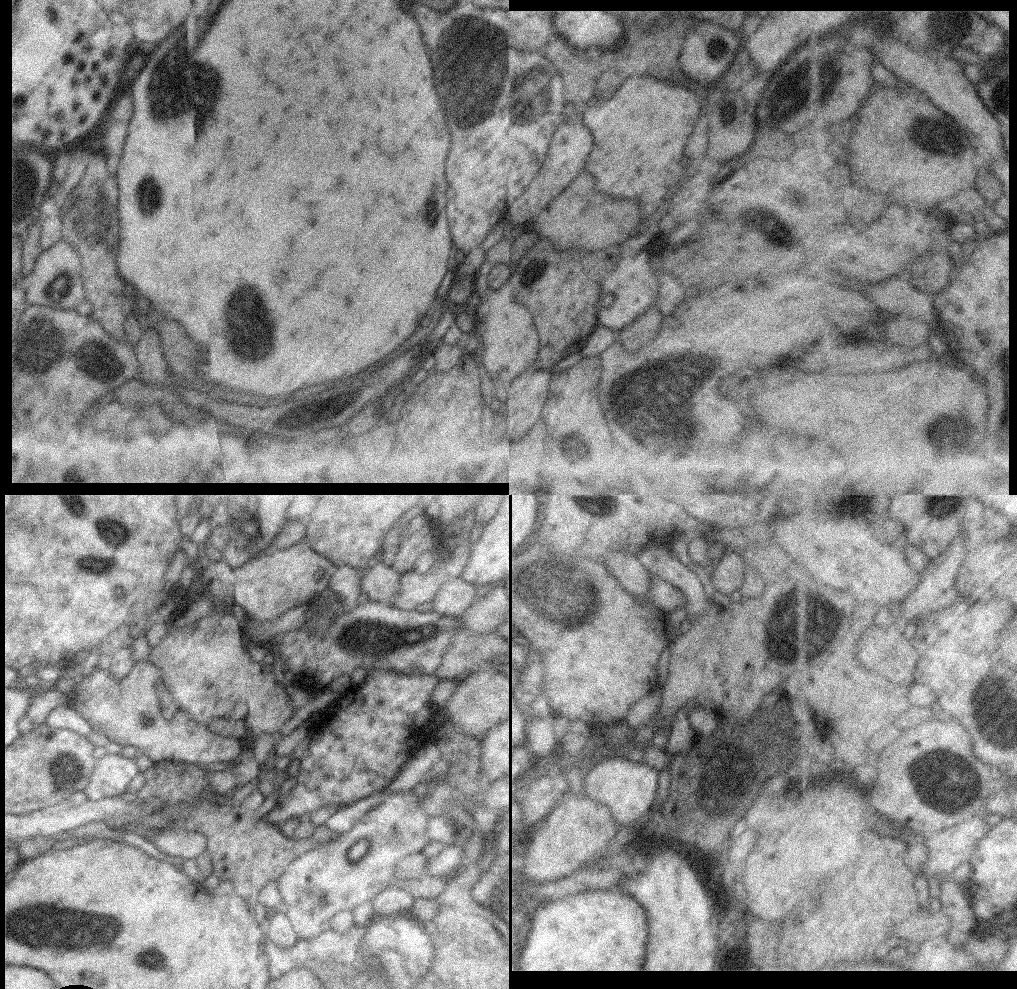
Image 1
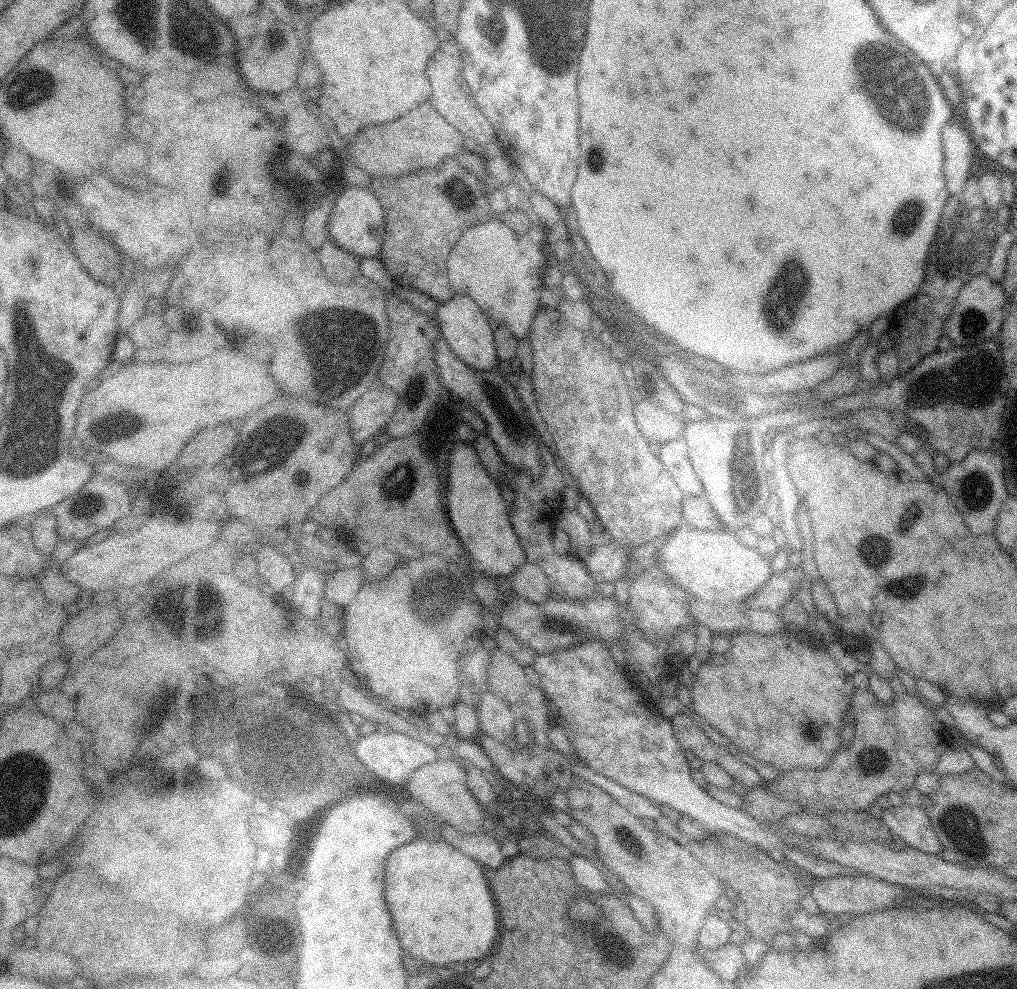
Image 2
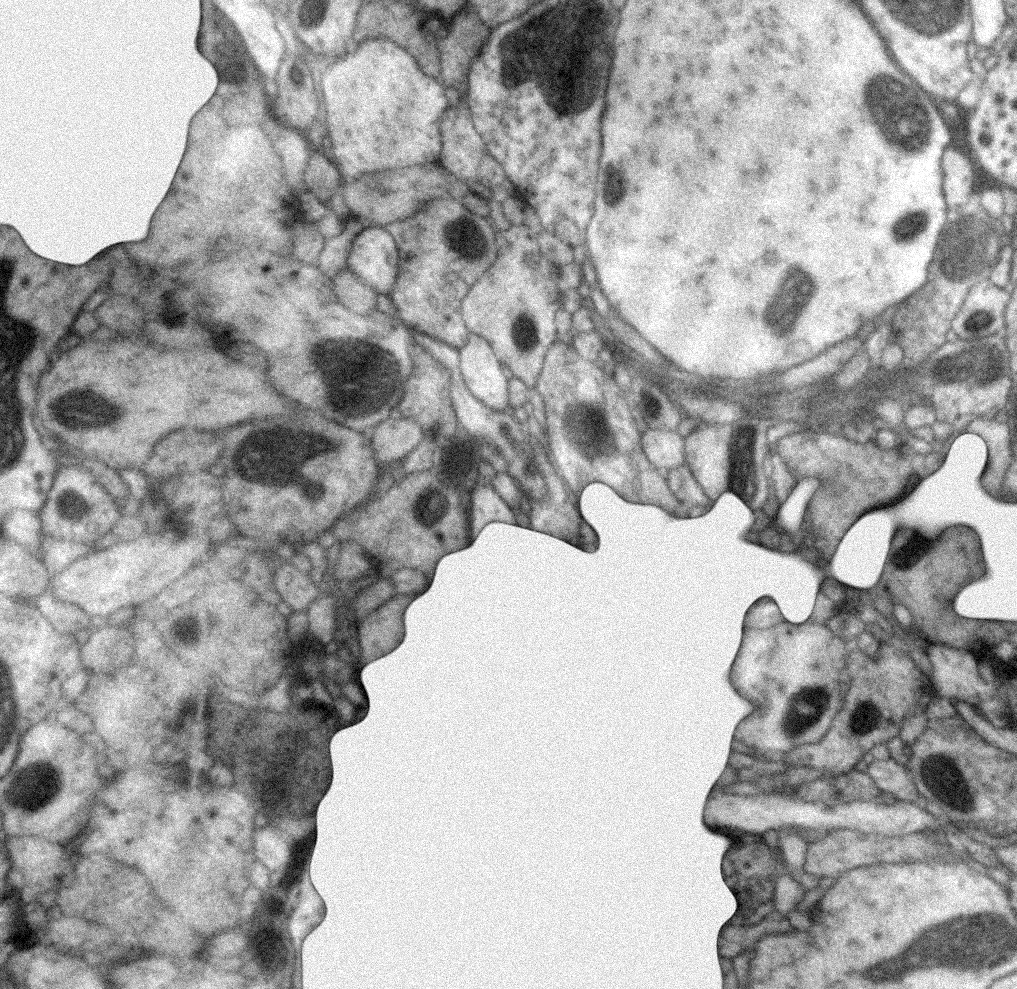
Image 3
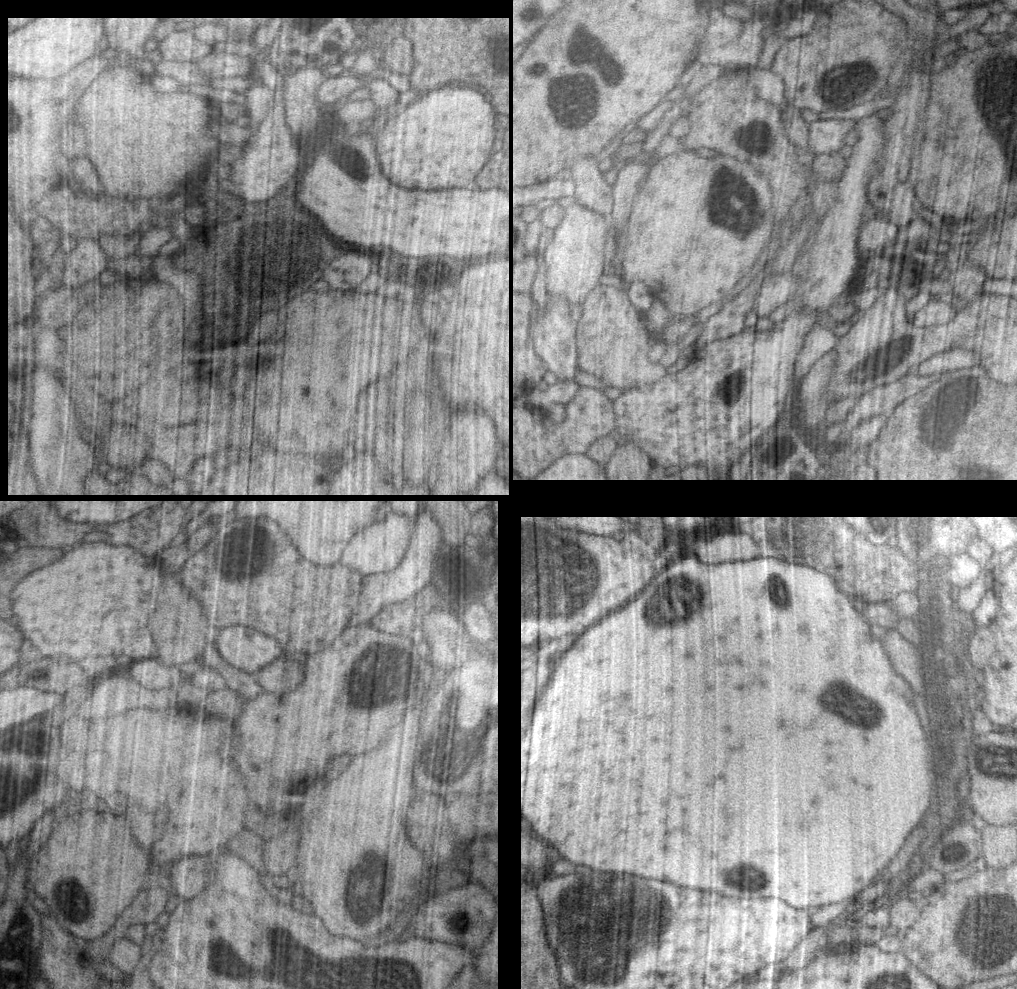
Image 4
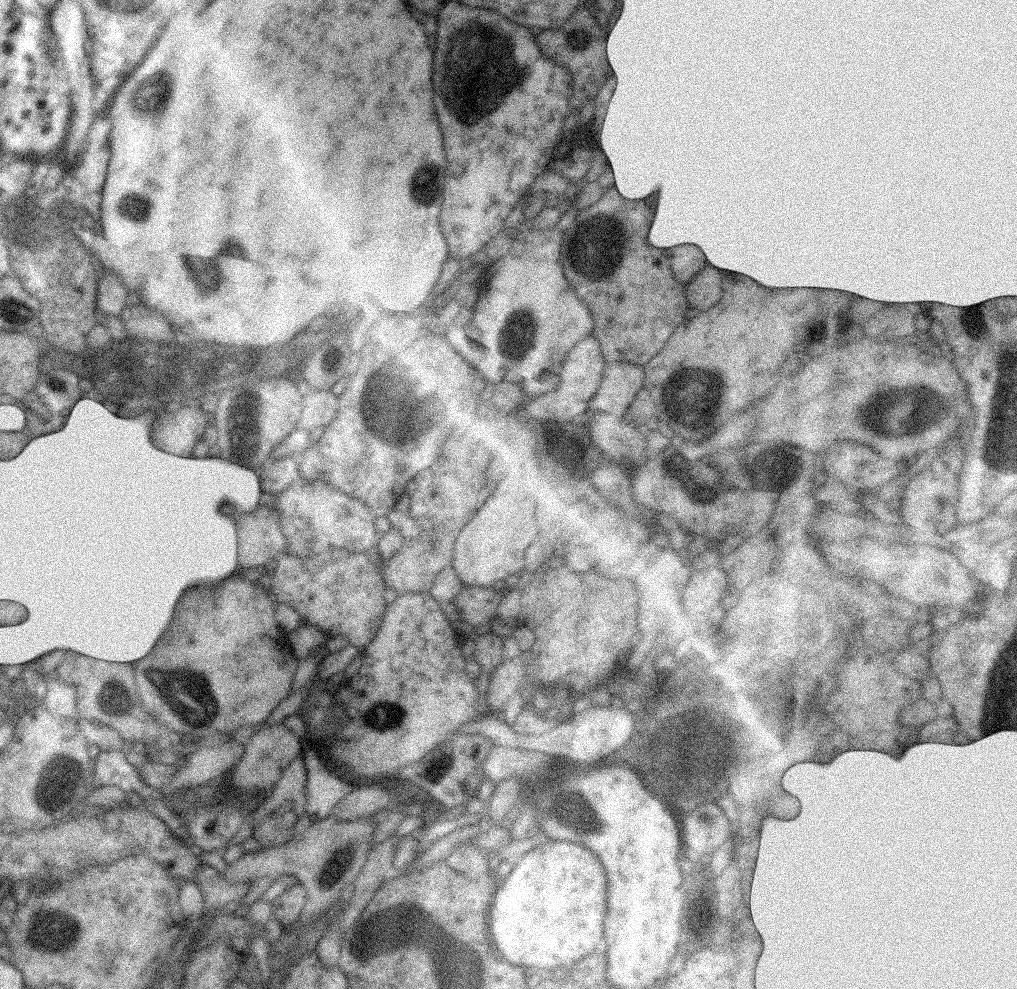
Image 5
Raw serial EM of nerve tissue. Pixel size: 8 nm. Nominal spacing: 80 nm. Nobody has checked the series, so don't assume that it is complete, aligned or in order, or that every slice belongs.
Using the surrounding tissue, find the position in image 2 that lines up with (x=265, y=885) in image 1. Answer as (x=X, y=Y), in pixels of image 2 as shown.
(x=734, y=892)

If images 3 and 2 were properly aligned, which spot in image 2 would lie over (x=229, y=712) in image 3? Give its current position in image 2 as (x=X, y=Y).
(x=215, y=694)

